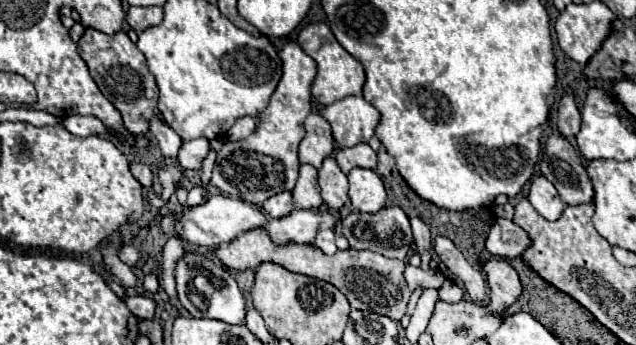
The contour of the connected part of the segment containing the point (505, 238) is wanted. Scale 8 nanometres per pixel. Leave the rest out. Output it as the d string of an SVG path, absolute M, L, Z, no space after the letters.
M496 219L486 239L486 251L494 257L504 257L504 259L520 257L524 249L528 249L528 245L532 245L528 233L524 233L520 225L508 219Z

